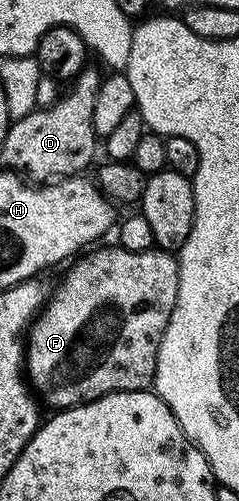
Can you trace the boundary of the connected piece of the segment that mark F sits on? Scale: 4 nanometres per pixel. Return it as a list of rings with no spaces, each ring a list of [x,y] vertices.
[[[116,244],[104,246],[90,249],[88,253],[78,257],[72,263],[74,266],[62,276],[61,283],[57,286],[57,291],[54,294],[52,291],[48,295],[45,305],[41,307],[41,313],[33,319],[33,324],[27,331],[27,345],[25,347],[25,364],[23,369],[34,395],[46,407],[48,407],[47,405],[53,406],[52,408],[79,406],[83,402],[88,402],[91,398],[101,398],[105,394],[112,394],[114,390],[148,390],[152,387],[153,381],[155,380],[159,344],[163,340],[163,332],[171,320],[171,312],[175,312],[175,300],[179,296],[178,259],[170,251],[160,248],[154,248],[147,252],[127,252],[122,246]]]

